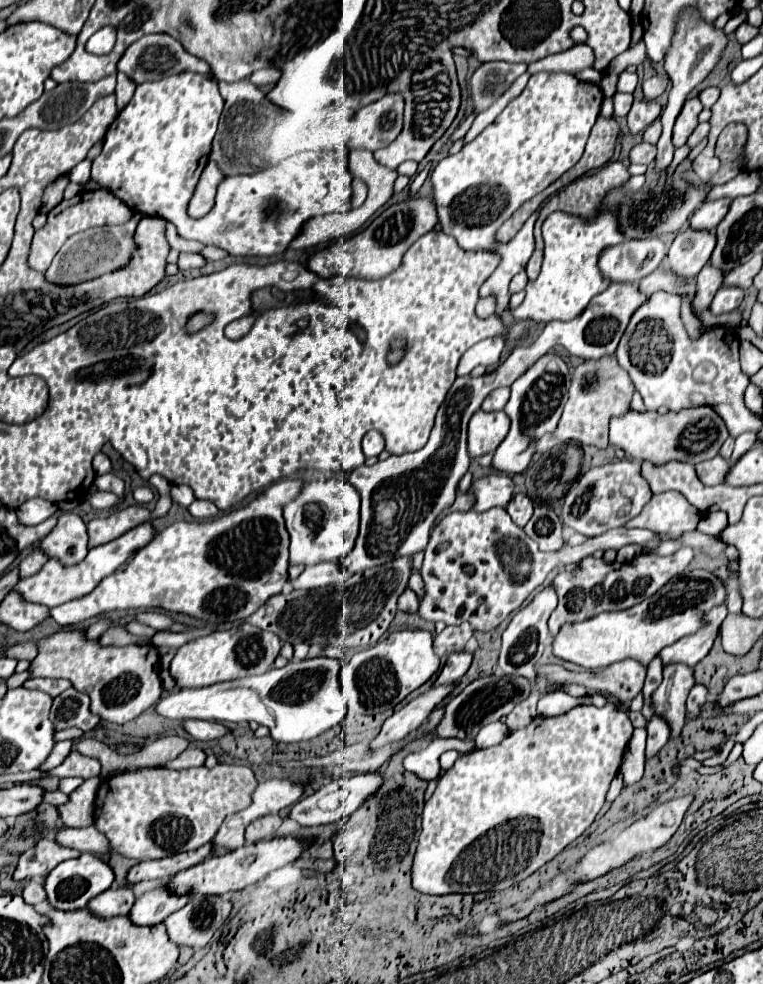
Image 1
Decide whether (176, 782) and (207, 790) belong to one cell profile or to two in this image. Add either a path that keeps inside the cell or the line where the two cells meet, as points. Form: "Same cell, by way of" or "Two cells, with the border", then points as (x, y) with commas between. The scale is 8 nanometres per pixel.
Same cell, by way of (193, 782)

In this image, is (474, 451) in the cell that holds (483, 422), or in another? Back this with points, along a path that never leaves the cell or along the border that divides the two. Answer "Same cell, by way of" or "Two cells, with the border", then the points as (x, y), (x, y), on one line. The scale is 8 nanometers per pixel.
Same cell, by way of (473, 436)

